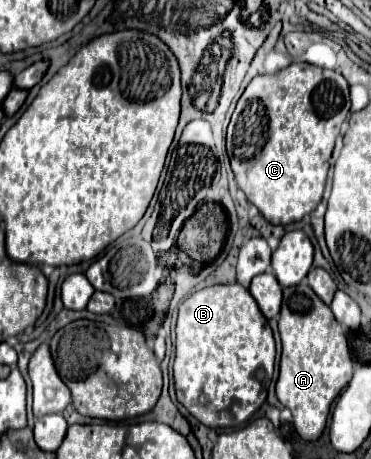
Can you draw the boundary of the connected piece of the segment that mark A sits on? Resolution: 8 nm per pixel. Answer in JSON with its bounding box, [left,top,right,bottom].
[276,281,354,441]

